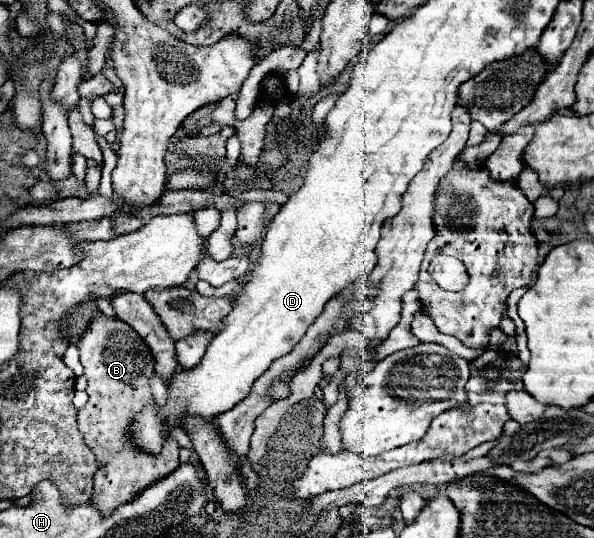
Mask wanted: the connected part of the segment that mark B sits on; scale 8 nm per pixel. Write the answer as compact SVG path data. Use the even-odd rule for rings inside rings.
M99 313L83 339L79 341L81 363L87 377L89 401L77 411L77 425L97 457L97 471L93 475L91 503L103 517L109 517L117 507L131 503L143 489L165 479L179 467L179 445L167 437L161 455L143 455L127 437L127 423L133 411L139 411L145 403L153 401L149 389L149 377L153 375L153 355L139 335L121 319L109 319Z

